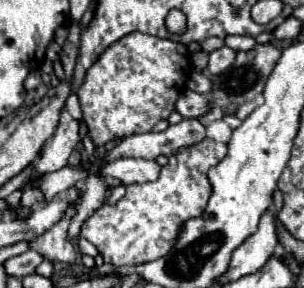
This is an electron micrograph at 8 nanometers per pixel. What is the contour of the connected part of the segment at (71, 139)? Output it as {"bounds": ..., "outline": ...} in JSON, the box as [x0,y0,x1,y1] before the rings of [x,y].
{"bounds":[33,119,81,177],"outline":[[[71,119],[69,123],[61,123],[57,127],[55,135],[45,143],[43,155],[33,163],[35,165],[33,177],[39,177],[41,173],[51,173],[67,165],[67,159],[79,141],[79,127],[81,127],[79,119]]]}

